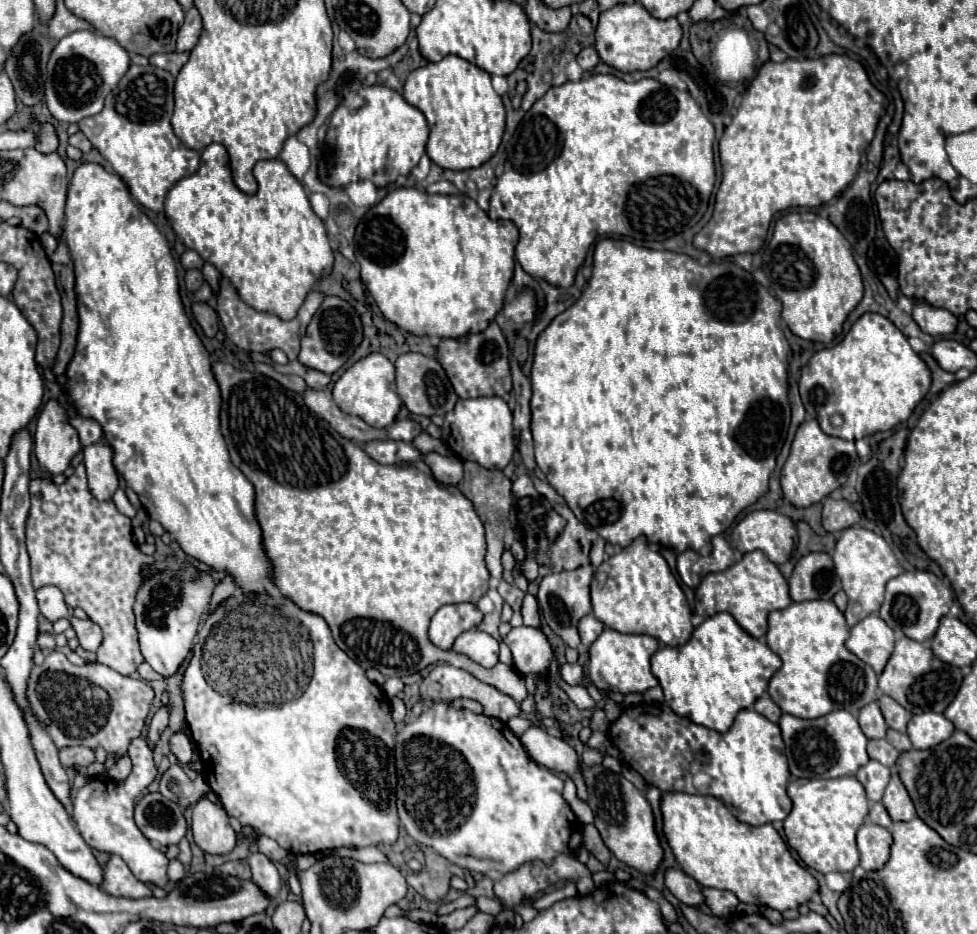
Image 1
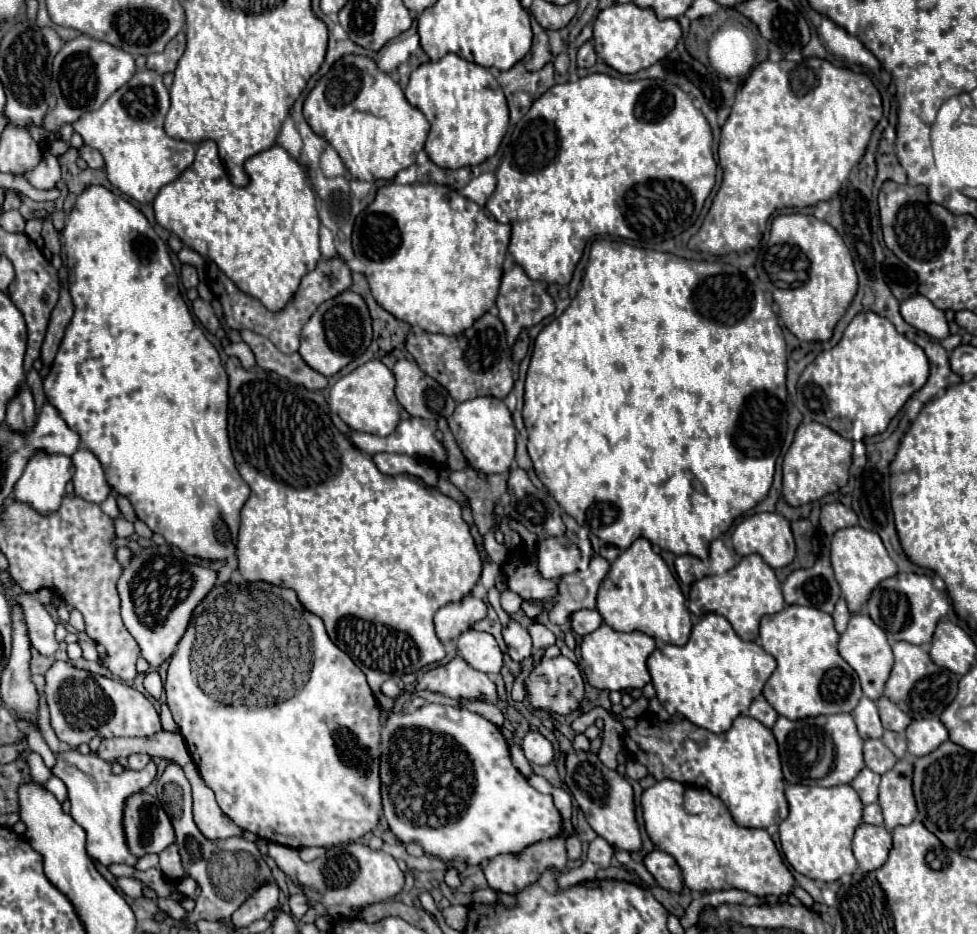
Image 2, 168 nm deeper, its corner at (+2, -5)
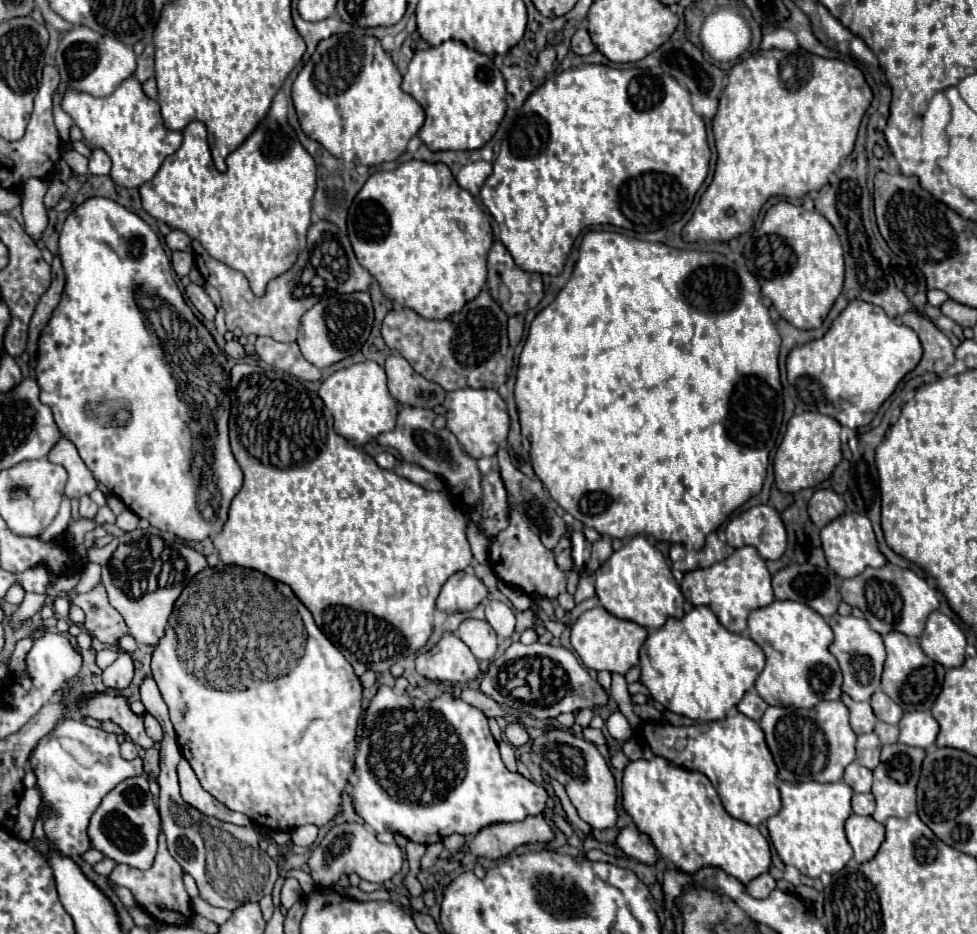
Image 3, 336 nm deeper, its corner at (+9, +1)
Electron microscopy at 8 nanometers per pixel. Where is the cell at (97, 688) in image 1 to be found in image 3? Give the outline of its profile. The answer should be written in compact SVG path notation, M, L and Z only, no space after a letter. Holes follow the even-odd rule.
M112 692L94 694L90 700L86 700L86 704L82 702L78 716L90 716L90 718L96 718L100 722L112 720L124 730L126 736L130 736L134 740L134 744L142 746L144 750L154 746L154 740L148 738L146 732L144 732L142 716L136 716L130 710L126 698L120 696L120 694L112 694Z

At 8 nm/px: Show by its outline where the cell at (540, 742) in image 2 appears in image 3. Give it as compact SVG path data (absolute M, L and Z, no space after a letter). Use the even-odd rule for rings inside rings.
M508 724L506 726L506 740L512 744L512 746L522 746L528 742L528 732L524 730L524 726L520 724Z

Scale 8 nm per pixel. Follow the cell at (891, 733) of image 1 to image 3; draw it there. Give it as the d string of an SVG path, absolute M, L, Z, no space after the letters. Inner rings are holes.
M878 722L874 728L874 734L878 734L882 744L896 744L898 742L898 726L890 726L886 722Z

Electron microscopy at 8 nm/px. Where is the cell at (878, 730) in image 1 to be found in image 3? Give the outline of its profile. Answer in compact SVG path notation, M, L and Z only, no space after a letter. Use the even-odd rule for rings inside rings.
M842 694L840 700L848 706L850 710L850 726L856 734L864 734L864 732L872 732L874 724L876 724L876 716L872 712L870 702L854 702L848 694Z

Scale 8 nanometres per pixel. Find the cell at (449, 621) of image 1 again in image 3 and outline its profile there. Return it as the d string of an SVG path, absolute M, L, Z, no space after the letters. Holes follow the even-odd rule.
M460 570L454 572L442 586L436 608L444 612L468 612L476 608L486 596L488 590L484 582L476 574L466 574Z

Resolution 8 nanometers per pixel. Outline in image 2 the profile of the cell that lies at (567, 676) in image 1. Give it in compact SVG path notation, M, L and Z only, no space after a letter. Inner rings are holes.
M565 656L541 658L541 662L531 670L525 686L529 690L529 698L535 708L545 710L545 712L557 712L557 714L569 714L569 712L577 710L577 706L583 698L583 690L585 690L581 670L577 668L577 664L573 664Z

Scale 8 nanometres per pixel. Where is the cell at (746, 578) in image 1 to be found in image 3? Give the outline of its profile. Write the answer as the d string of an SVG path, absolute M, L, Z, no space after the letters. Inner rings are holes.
M742 546L736 548L732 556L728 556L722 562L716 562L710 568L698 568L692 572L686 572L680 582L682 594L690 604L694 606L708 606L720 620L724 628L730 632L746 632L748 628L748 614L756 608L768 606L774 600L772 586L770 586L770 572L766 568L764 558L754 550L754 546Z

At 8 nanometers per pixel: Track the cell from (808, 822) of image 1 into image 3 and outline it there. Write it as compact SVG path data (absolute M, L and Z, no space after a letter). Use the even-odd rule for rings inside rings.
M782 782L780 784L782 810L768 820L770 840L784 864L806 872L810 878L820 874L834 874L842 870L852 858L852 848L844 834L844 820L852 814L850 798L852 788L846 782L820 784L820 782Z

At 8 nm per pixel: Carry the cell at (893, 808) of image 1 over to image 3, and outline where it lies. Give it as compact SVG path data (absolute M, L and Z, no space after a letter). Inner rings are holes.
M900 742L882 746L882 756L880 756L880 764L874 768L874 786L872 786L872 794L876 798L876 810L872 814L874 820L884 824L892 816L908 818L912 812L916 812L916 784L920 778L924 756L926 750L912 748Z

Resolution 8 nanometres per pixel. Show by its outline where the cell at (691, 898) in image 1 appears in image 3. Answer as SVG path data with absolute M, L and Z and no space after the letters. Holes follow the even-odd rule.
M632 824L630 826L624 826L620 832L618 832L618 838L616 838L616 846L630 858L636 858L644 864L654 864L656 862L656 848L652 846L650 838L646 834L642 834L638 828L634 828Z

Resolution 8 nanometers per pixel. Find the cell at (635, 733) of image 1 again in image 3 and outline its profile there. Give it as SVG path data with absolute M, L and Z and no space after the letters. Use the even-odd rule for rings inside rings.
M734 712L716 722L698 722L690 726L672 726L668 722L646 722L640 732L656 756L664 756L676 766L698 770L714 784L726 812L746 824L766 822L780 810L778 768L766 746L758 722Z

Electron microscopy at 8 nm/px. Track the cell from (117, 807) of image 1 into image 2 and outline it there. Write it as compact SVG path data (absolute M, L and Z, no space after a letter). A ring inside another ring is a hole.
M65 750L57 756L57 764L51 770L53 776L59 776L67 790L69 790L69 802L71 802L71 816L73 820L87 832L87 854L101 864L137 864L137 856L129 852L129 846L125 844L125 830L123 830L123 808L125 800L141 788L149 786L157 774L155 762L149 762L139 772L123 772L121 776L109 774L109 764L99 760L91 754L77 754L77 750Z

